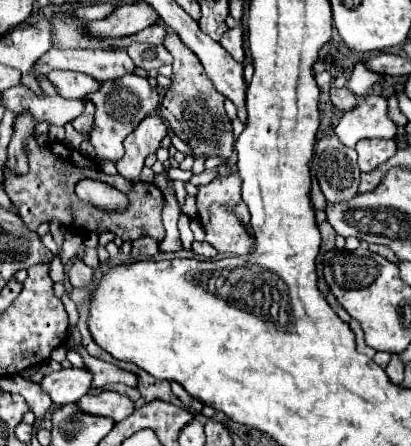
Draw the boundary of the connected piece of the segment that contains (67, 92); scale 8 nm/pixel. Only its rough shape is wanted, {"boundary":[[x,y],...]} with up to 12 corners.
{"boundary":[[73,71],[47,79],[65,99],[83,99],[99,89],[97,79]]}

